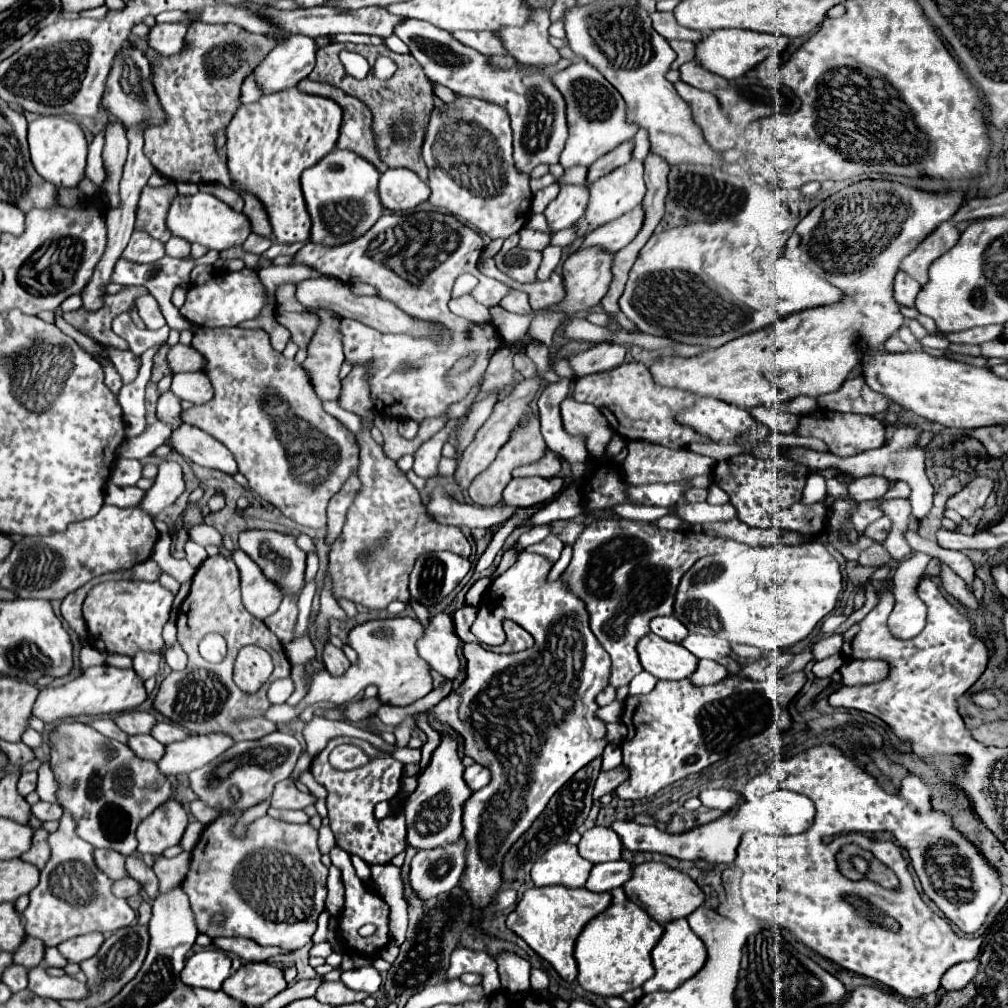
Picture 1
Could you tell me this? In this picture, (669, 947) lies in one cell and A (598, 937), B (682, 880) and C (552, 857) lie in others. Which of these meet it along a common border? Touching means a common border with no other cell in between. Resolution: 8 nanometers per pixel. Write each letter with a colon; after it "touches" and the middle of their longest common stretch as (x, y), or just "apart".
A: touches (652, 959)
B: touches (674, 920)
C: apart

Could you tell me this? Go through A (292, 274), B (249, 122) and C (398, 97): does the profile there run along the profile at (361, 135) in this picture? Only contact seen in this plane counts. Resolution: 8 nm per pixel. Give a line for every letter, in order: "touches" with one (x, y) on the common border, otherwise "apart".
A: apart
B: touches (334, 102)
C: touches (360, 102)

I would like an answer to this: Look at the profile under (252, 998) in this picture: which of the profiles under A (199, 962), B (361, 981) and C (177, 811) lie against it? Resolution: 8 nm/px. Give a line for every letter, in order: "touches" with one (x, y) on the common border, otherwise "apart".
A: touches (224, 981)
B: apart
C: apart

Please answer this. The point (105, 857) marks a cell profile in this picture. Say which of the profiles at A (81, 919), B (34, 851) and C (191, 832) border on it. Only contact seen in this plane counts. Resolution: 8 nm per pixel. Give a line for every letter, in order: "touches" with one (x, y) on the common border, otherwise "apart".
A: touches (98, 867)
B: apart
C: apart

